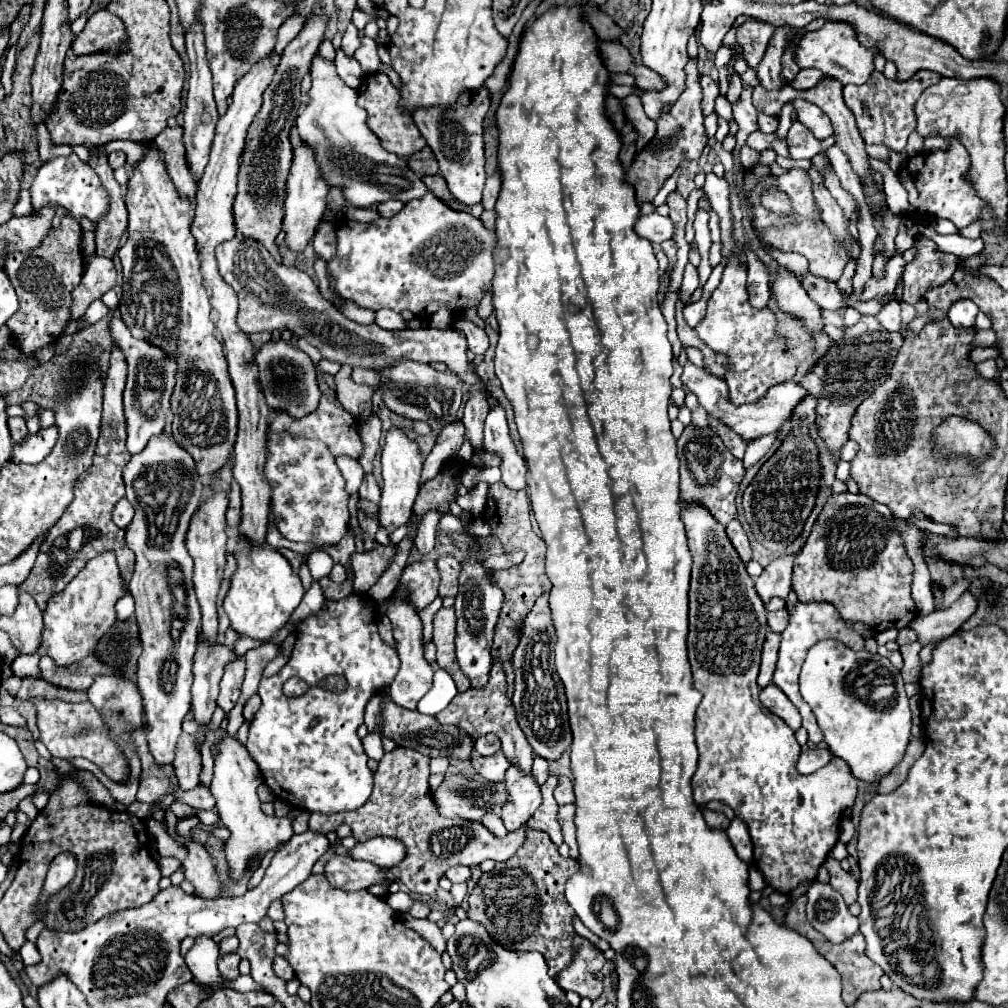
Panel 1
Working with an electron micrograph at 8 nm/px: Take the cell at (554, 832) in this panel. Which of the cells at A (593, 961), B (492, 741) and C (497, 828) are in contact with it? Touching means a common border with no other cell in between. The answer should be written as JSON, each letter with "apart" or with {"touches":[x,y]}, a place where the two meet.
{"A":"apart","B":"apart","C":"apart"}

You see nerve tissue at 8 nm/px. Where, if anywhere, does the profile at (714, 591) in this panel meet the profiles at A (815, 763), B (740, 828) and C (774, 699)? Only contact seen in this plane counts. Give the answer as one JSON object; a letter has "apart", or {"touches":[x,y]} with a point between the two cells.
{"A":{"touches":[808,773]},"B":{"touches":[749,834]},"C":{"touches":[773,713]}}

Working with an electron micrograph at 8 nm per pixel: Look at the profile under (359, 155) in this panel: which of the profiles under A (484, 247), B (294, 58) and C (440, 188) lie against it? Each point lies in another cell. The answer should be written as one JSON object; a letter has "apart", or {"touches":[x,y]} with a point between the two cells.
{"A":{"touches":[417,198]},"B":{"touches":[295,121]},"C":{"touches":[424,183]}}

